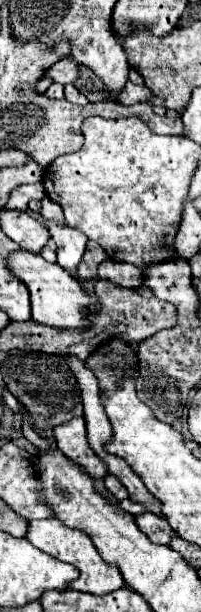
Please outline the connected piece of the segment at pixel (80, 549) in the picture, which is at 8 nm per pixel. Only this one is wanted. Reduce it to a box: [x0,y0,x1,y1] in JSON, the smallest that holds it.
[27,518,125,596]

